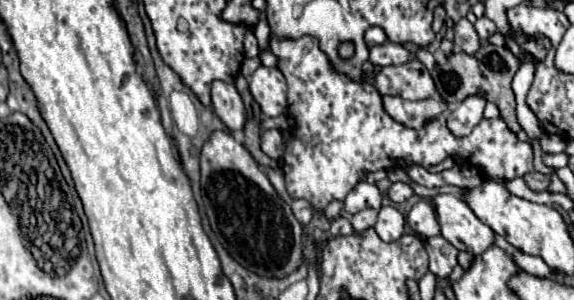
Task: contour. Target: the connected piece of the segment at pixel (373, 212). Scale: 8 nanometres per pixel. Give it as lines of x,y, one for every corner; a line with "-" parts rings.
369,207
361,209
359,213
355,213
351,217
351,225
355,231
365,231
365,229
373,227
375,221
377,221
377,209
369,209

